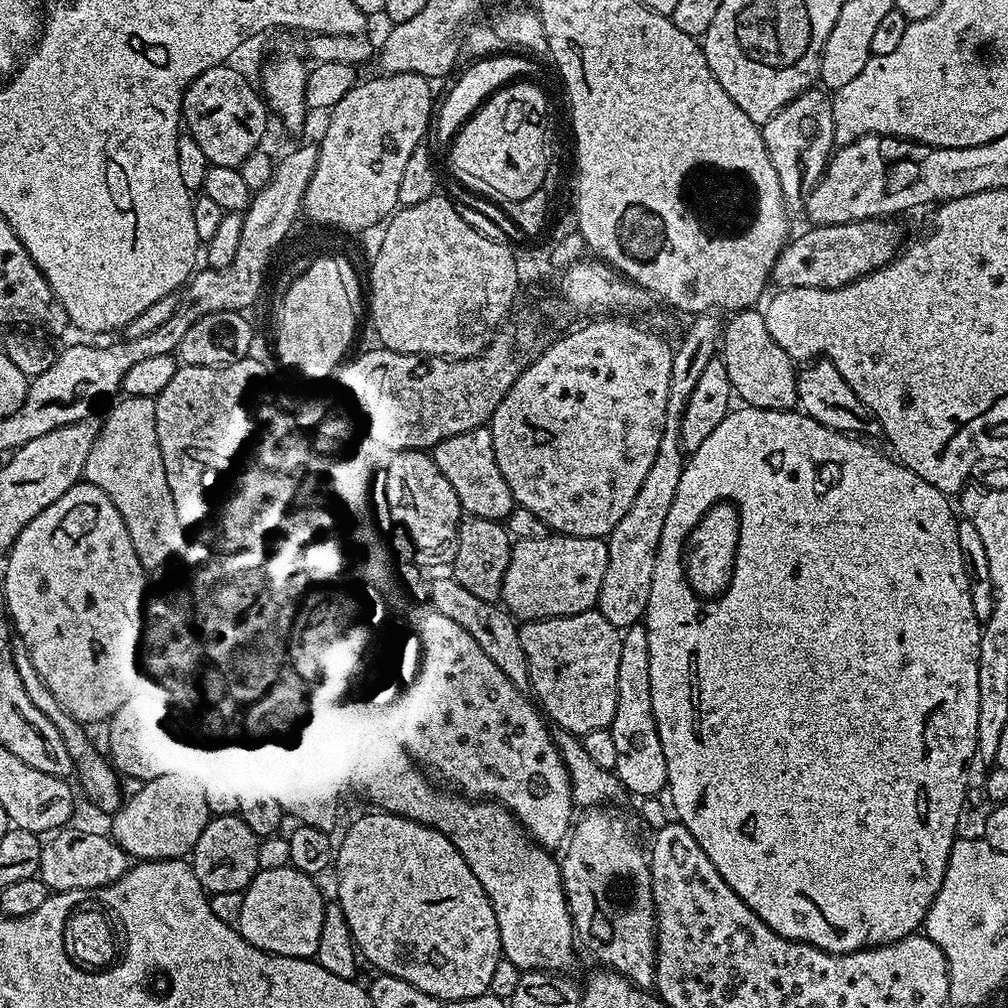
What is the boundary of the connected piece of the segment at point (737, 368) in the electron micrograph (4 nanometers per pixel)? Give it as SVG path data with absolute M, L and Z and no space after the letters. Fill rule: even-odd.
M755 307L746 308L743 312L731 313L729 320L732 321L725 323L722 328L722 359L726 374L730 374L733 393L739 399L741 396L744 399L741 401L749 408L783 412L795 409L800 398L796 385L798 368L786 350L782 350L782 346L770 338L763 311Z

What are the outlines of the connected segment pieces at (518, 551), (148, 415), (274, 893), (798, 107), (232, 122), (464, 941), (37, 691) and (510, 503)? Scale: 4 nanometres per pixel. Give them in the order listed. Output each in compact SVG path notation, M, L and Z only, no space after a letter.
M545 534L533 540L516 540L512 545L508 579L504 581L503 607L524 622L593 611L600 602L602 580L606 578L607 566L608 542L607 539L598 536Z
M124 396L116 402L117 404L109 410L108 417L103 417L100 433L90 446L90 452L86 454L83 479L98 486L98 490L102 490L106 498L114 502L118 514L122 516L122 522L126 524L134 554L138 556L144 569L151 570L167 565L166 562L171 556L179 557L184 547L190 543L190 536L182 522L178 522L178 514L174 514L174 502L168 497L166 474L156 441L155 399L150 396Z
M291 866L278 870L259 870L256 877L244 889L242 898L242 918L239 922L240 933L250 946L258 946L258 950L268 952L272 956L289 956L303 960L315 957L318 950L318 938L322 938L324 922L324 905L326 897L320 893L315 879L302 874Z
M813 86L798 94L789 104L784 104L778 114L774 114L762 126L764 141L770 158L778 170L782 182L784 199L789 209L796 210L804 203L807 182L815 182L824 174L834 151L834 114L832 96L823 87Z
M220 65L218 67L210 67L209 70L203 71L202 74L198 76L190 84L187 90L184 92L183 96L183 106L181 108L181 119L187 133L194 138L198 146L202 149L202 154L206 155L208 163L210 166L230 166L231 168L239 168L240 164L246 160L246 158L252 153L257 151L257 148L261 145L259 144L266 132L268 126L268 116L270 120L270 112L267 107L267 103L264 98L259 94L259 91L251 86L249 80L238 70L232 68L233 65Z
M372 810L369 816L360 816L348 828L348 833L338 840L338 847L334 852L334 873L340 881L336 884L335 899L342 906L346 914L346 922L350 926L352 941L356 943L359 955L365 961L369 960L377 969L377 973L402 978L402 982L410 982L410 986L418 986L418 990L426 990L434 998L442 1002L461 1000L462 998L474 998L483 996L488 992L490 978L494 975L494 966L502 958L500 951L500 935L498 934L498 922L494 918L494 910L490 906L490 898L486 890L482 890L482 882L474 878L474 870L466 866L466 858L458 854L454 842L446 838L436 828L428 824L419 824L408 820L405 816L396 816L393 812Z
M11 635L9 640L11 642L11 657L14 658L14 666L22 680L26 696L42 714L49 718L50 722L54 723L55 729L59 732L64 753L72 760L76 778L79 778L85 796L90 798L100 811L106 813L106 816L113 815L124 801L124 791L119 775L107 760L107 757L101 751L99 753L90 742L87 734L89 731L85 728L85 725L77 722L72 715L66 714L66 710L59 705L54 694L50 693L49 687L42 682L41 676L34 669L33 663L30 662L29 652L26 650L25 643L22 642L20 636Z
M485 426L454 434L438 442L435 448L431 449L430 455L438 470L442 470L446 478L450 478L450 486L454 486L454 494L458 494L460 507L469 517L507 521L517 503L512 497L506 478L502 476L502 470L498 468L491 427Z

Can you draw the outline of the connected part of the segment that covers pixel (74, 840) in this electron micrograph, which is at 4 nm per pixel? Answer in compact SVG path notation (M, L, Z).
M73 826L57 831L52 840L40 849L40 880L52 892L95 893L98 888L116 884L130 867L130 857L120 849L111 835L100 832L79 832Z

